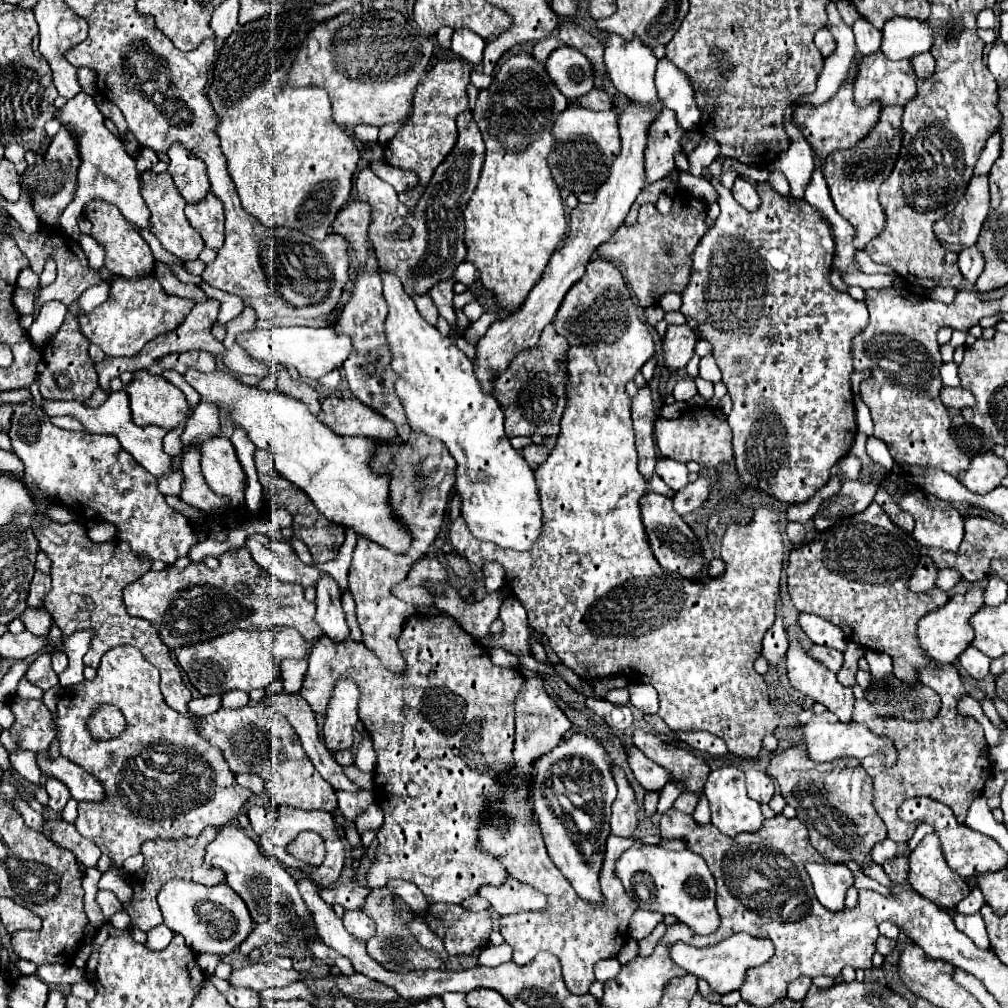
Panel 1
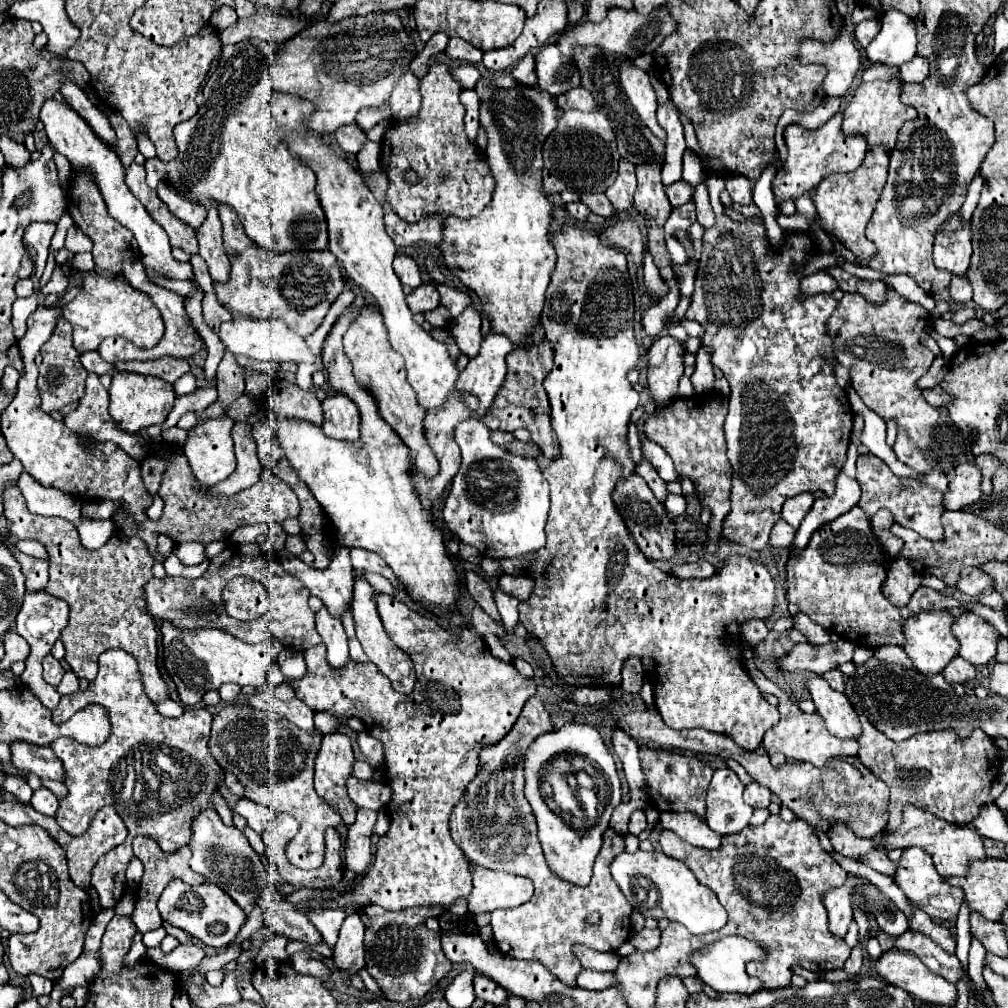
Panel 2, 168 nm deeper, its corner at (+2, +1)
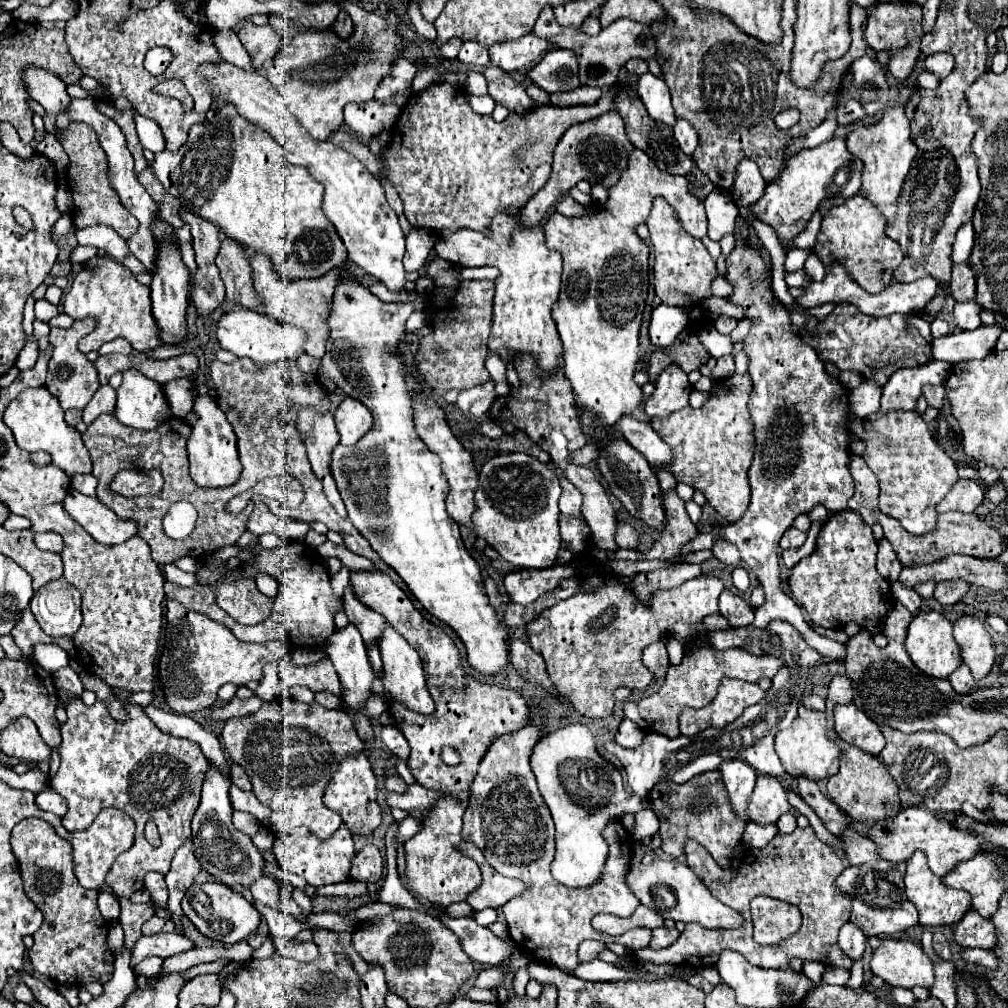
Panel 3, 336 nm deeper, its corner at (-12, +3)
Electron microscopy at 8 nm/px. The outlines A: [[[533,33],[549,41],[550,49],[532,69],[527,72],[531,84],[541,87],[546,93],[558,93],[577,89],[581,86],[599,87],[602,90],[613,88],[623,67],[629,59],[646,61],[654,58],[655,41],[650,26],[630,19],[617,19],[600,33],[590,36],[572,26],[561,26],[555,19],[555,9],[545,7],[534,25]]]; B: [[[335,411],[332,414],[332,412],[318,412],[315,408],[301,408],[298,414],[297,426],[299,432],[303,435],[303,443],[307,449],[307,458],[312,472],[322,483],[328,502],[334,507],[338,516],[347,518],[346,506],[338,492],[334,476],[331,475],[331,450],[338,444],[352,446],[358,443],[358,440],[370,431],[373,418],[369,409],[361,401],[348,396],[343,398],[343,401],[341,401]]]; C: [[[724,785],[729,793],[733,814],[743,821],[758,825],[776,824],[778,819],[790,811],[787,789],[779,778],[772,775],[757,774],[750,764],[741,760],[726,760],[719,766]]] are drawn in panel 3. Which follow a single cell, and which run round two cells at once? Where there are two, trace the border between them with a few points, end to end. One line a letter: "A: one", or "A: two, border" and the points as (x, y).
A: two, border (550, 47), (567, 48), (573, 52), (577, 62), (577, 76), (581, 85)
B: two, border (333, 414), (336, 429), (339, 443)
C: two, border (757, 774), (748, 798), (747, 811), (749, 820)

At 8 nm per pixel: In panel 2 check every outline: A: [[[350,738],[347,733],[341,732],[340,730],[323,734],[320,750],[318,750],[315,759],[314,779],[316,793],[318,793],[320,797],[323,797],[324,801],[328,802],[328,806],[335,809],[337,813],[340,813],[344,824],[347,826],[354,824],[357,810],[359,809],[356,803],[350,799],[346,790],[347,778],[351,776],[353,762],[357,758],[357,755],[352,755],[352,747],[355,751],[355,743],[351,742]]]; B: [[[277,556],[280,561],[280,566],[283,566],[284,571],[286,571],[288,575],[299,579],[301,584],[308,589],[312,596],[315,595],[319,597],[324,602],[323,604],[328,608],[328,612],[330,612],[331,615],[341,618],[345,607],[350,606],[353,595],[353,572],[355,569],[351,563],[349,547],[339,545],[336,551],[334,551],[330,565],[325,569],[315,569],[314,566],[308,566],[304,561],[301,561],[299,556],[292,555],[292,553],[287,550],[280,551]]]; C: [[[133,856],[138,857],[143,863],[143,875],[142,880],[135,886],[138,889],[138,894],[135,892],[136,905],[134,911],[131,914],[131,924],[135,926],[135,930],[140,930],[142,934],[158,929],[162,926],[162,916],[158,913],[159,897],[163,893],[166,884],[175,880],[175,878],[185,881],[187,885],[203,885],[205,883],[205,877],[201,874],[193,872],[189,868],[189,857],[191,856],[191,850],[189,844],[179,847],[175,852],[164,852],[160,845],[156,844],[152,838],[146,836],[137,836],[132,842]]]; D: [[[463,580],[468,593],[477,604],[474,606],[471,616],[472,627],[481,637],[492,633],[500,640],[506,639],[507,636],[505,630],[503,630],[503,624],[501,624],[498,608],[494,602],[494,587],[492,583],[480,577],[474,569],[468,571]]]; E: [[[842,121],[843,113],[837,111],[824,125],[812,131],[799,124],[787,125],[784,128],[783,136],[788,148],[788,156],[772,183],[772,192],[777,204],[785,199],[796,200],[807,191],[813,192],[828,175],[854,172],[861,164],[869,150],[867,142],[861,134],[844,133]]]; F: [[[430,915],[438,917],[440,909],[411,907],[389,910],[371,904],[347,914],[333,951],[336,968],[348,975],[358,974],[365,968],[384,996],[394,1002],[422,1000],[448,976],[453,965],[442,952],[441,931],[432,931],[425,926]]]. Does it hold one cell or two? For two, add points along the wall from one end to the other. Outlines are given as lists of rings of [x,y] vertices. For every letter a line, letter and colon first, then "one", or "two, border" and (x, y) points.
A: one
B: one
C: one
D: two, border (477, 603), (485, 612), (500, 622)
E: one
F: two, border (357, 911), (364, 925), (363, 948), (365, 967)

